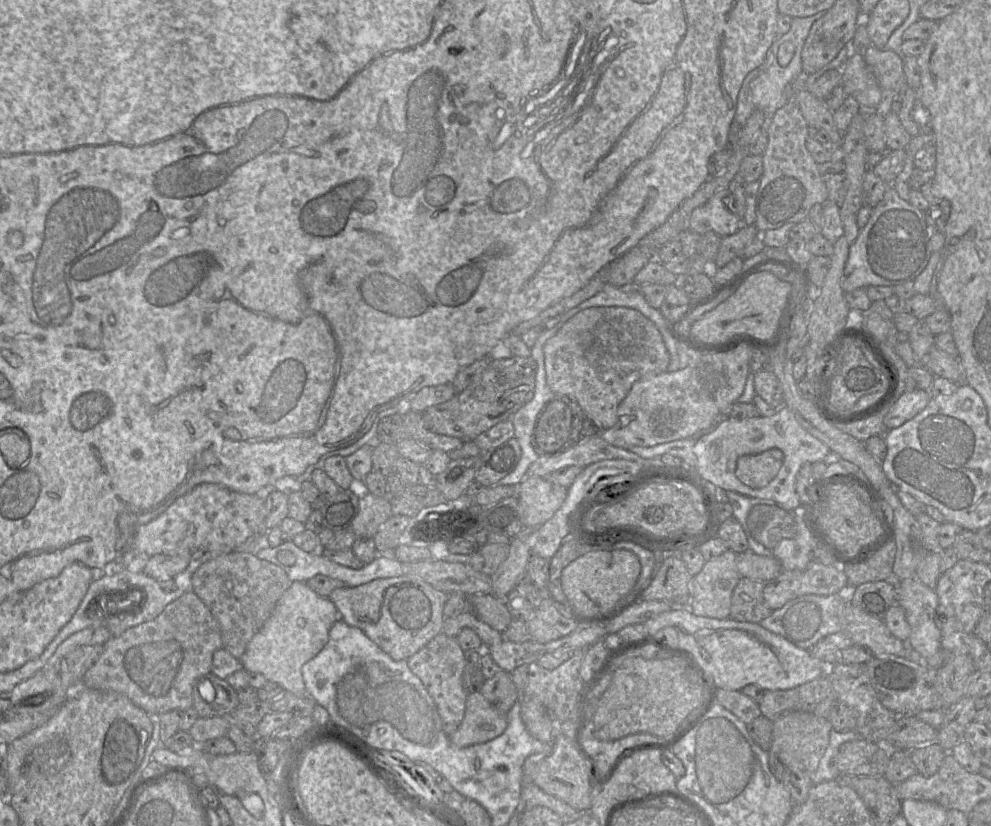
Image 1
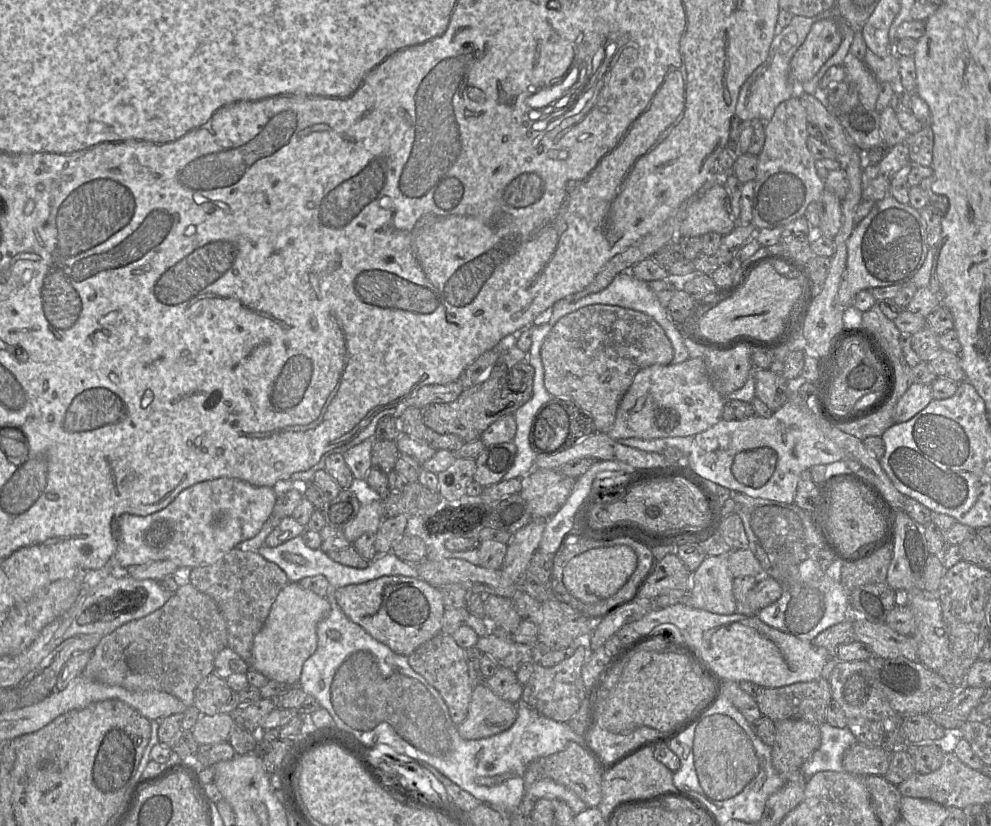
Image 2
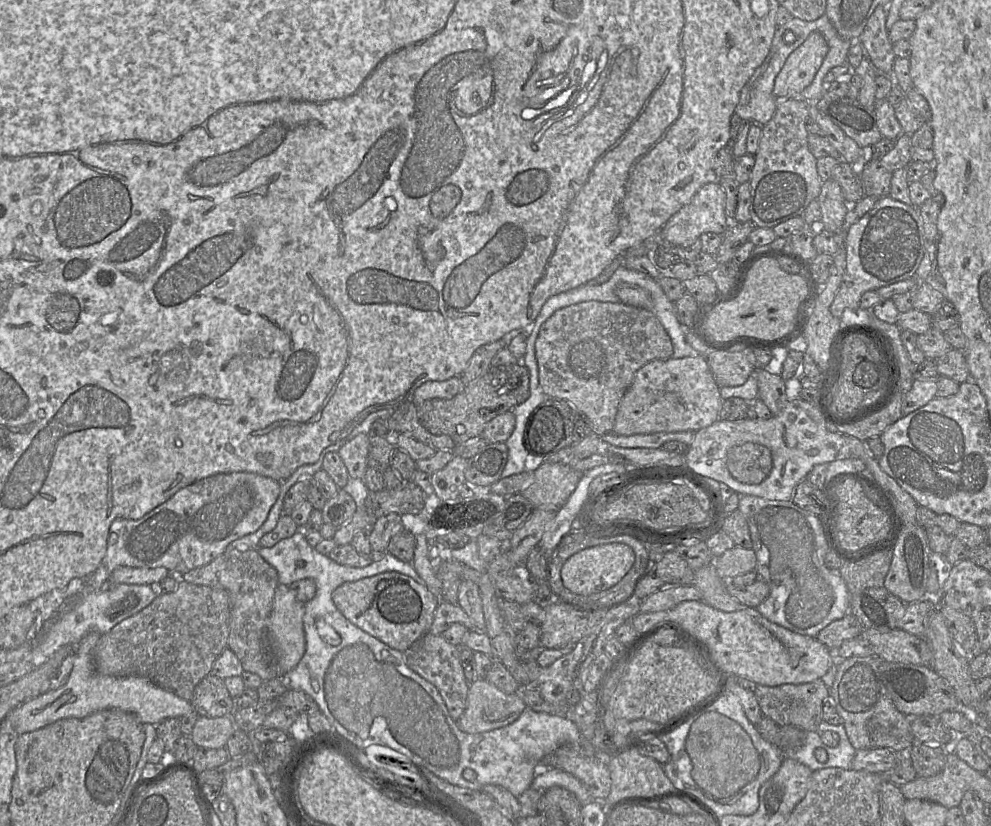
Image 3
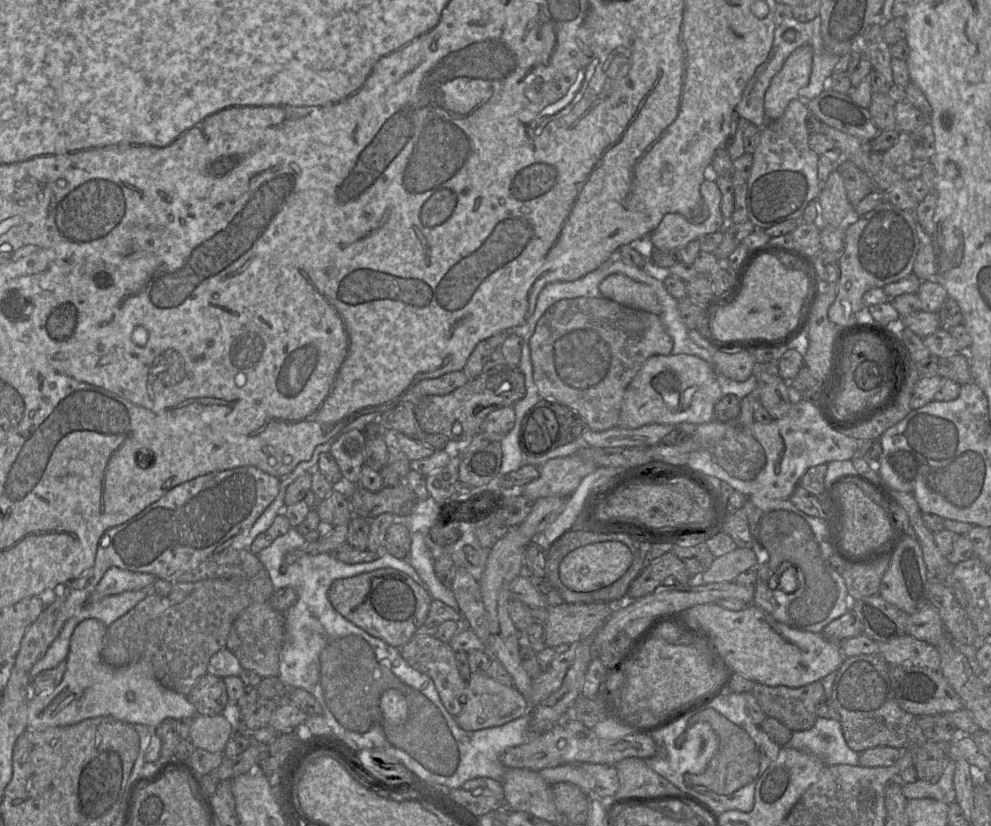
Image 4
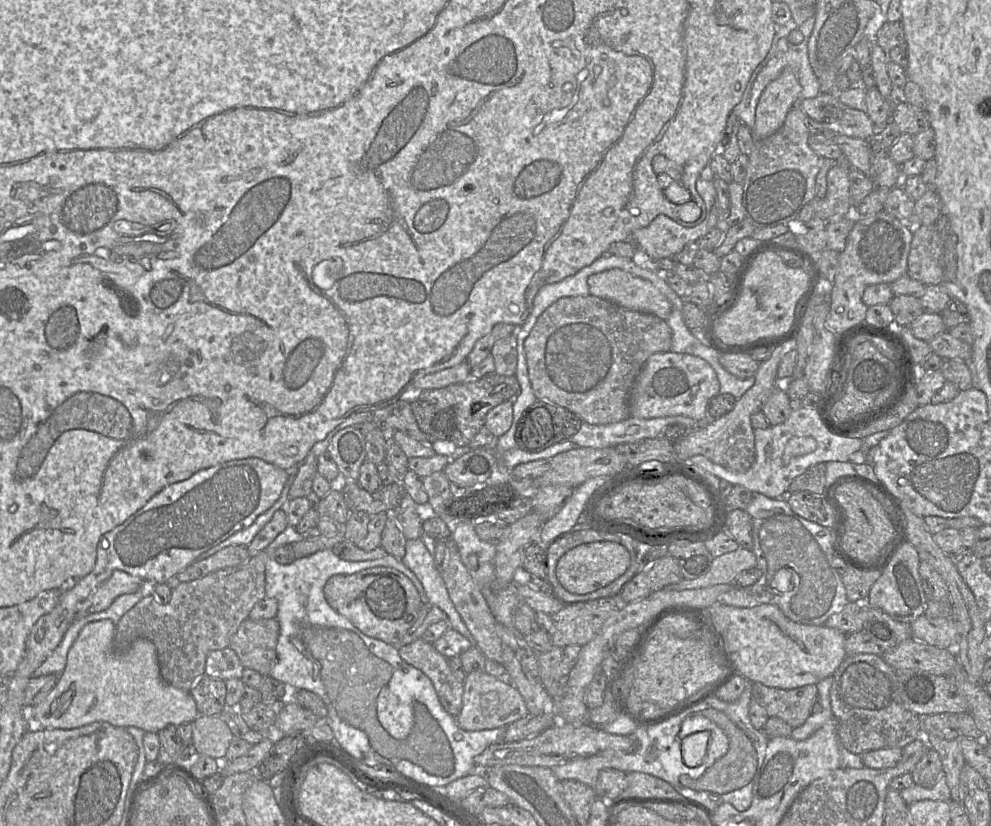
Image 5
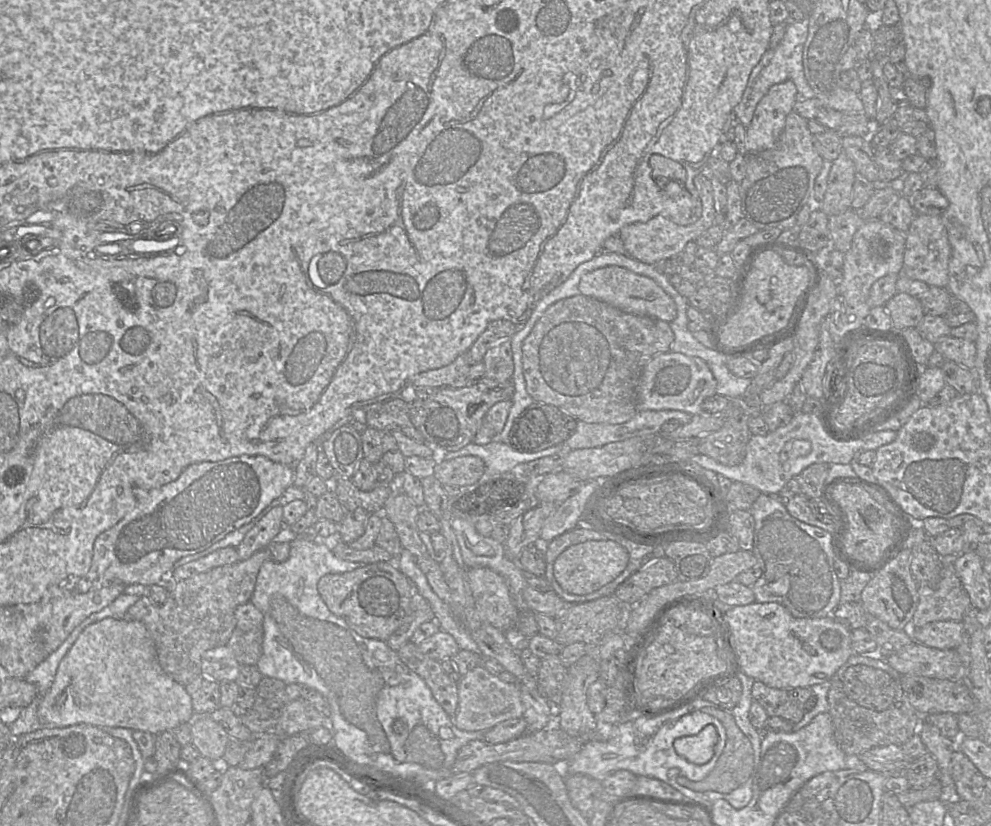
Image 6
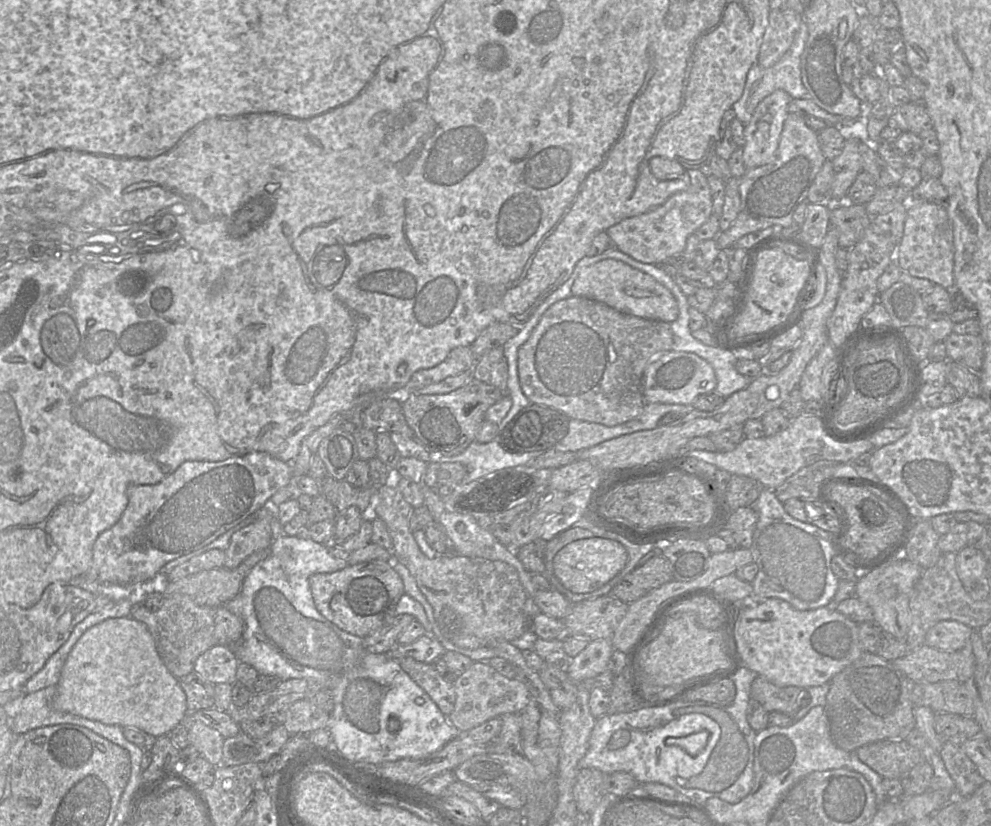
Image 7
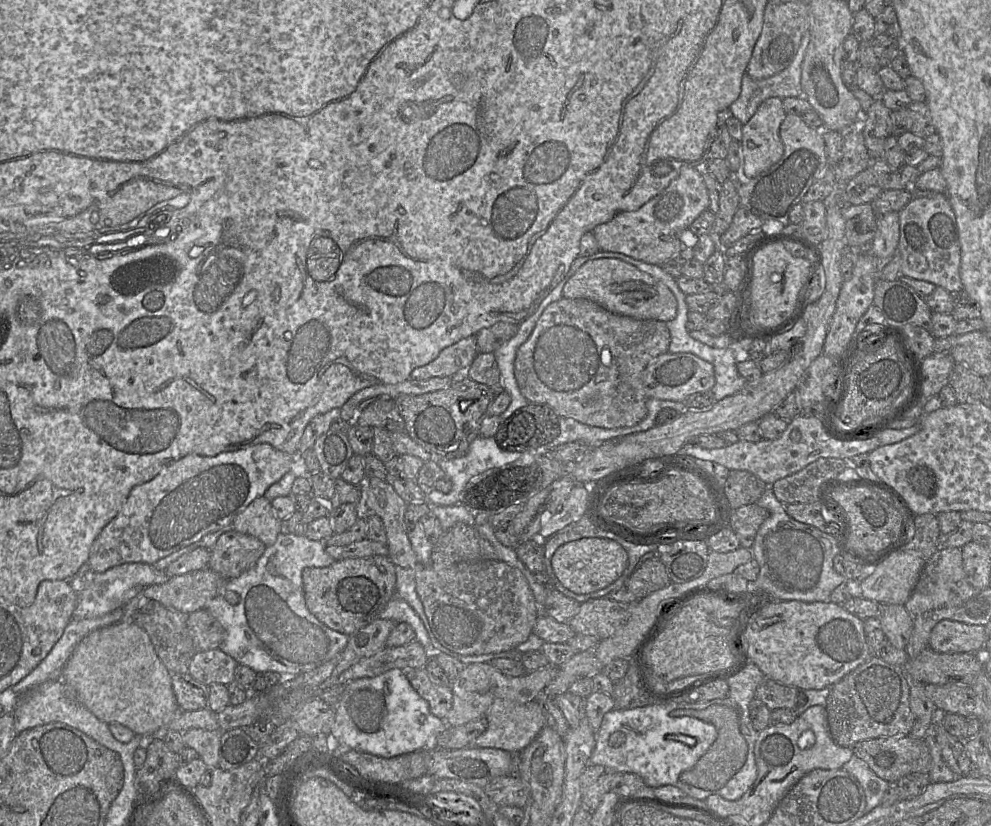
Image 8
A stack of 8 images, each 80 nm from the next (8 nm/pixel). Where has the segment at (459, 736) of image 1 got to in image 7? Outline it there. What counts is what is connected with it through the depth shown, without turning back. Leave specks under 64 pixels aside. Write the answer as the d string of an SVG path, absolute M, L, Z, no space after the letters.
M473 662L455 680L454 689L456 701L448 718L452 725L461 732L468 732L487 720L500 717L505 713L521 713L531 700L530 693L524 683L516 678L506 678L487 662Z

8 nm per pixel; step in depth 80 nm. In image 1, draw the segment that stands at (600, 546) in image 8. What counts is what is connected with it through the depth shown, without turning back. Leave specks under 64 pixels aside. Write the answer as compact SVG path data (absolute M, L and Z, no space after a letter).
M630 550L588 552L570 562L563 569L561 586L564 599L573 606L576 612L588 617L610 614L631 601L642 584L640 582L636 585L640 572L640 561Z

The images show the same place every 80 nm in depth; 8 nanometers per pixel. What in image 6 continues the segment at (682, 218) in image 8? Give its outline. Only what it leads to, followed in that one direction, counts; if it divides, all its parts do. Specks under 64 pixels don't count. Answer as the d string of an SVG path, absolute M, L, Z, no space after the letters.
M704 174L694 177L694 185L701 200L701 217L693 224L678 225L661 215L656 215L647 222L636 222L621 228L621 238L626 253L632 258L653 265L661 259L670 258L681 252L689 241L695 241L703 232L715 224L713 191L710 180Z

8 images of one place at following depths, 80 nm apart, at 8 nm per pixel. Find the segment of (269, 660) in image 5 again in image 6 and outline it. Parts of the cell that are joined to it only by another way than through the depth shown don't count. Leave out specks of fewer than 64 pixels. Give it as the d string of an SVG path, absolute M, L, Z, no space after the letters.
M263 627L244 632L235 628L228 646L233 650L240 665L257 665L262 655Z

